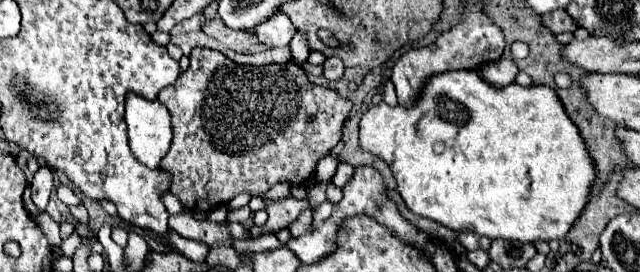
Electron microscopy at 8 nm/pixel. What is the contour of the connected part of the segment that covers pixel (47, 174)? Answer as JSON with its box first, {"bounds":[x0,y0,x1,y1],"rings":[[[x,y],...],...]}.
{"bounds":[31,166,55,212],"rings":[[[41,166],[31,182],[31,190],[33,190],[33,202],[35,206],[43,212],[47,202],[49,202],[49,194],[53,192],[55,184],[53,184],[53,170],[49,166]]]}

